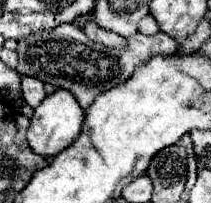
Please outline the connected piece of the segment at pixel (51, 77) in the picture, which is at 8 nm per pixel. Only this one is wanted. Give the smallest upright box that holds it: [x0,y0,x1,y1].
[17,24,177,110]

